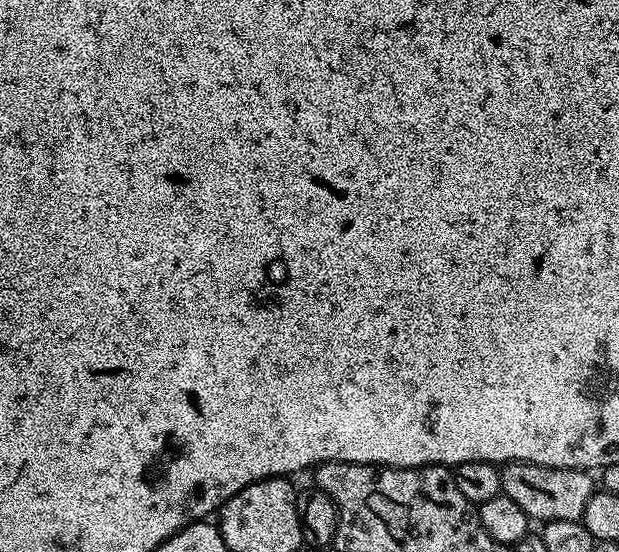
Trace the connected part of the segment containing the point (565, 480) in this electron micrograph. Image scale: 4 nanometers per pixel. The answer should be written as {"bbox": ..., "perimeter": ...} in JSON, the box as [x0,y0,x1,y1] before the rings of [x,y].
{"bbox":[501,462,597,523],"perimeter":[[[509,462],[502,467],[503,489],[501,493],[513,504],[521,507],[528,519],[537,520],[536,523],[552,522],[553,520],[582,519],[585,512],[585,504],[597,492],[597,482],[590,473],[585,470],[562,470],[561,468],[549,468],[538,466],[528,462]]]}

